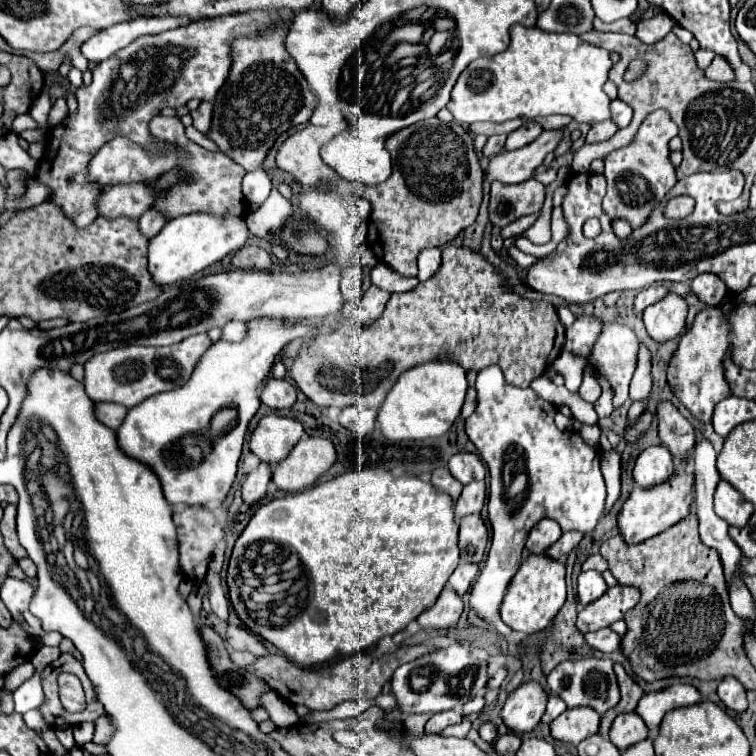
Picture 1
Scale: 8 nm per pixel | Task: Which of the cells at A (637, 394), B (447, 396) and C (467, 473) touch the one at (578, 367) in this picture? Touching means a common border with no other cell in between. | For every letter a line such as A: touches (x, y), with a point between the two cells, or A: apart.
A: apart
B: apart
C: apart

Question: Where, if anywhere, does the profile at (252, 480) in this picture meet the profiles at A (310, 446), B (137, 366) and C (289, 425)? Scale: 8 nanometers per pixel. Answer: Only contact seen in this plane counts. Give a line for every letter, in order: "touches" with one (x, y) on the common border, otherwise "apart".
A: touches (271, 476)
B: apart
C: touches (268, 463)

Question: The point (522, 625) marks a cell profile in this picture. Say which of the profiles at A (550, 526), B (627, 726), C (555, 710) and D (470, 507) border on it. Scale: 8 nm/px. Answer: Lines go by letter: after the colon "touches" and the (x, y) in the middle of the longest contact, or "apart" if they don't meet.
A: touches (536, 553)
B: apart
C: apart
D: apart

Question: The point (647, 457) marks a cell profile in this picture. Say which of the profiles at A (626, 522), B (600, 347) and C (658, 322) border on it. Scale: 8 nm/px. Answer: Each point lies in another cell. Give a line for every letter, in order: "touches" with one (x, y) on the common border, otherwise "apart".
A: touches (659, 484)
B: apart
C: apart

